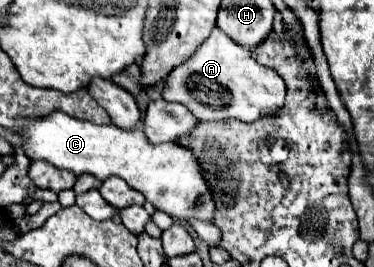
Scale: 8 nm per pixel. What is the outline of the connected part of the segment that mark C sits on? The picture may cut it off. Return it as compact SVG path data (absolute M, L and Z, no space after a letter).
M53 112L39 120L27 120L23 132L19 134L23 150L31 160L47 160L57 168L65 168L79 174L93 174L99 180L109 176L123 178L131 188L143 192L143 196L161 212L177 220L199 218L211 222L213 198L203 180L203 172L191 150L167 142L149 144L141 130L123 130L113 124L95 126L85 120L71 118L63 112Z

